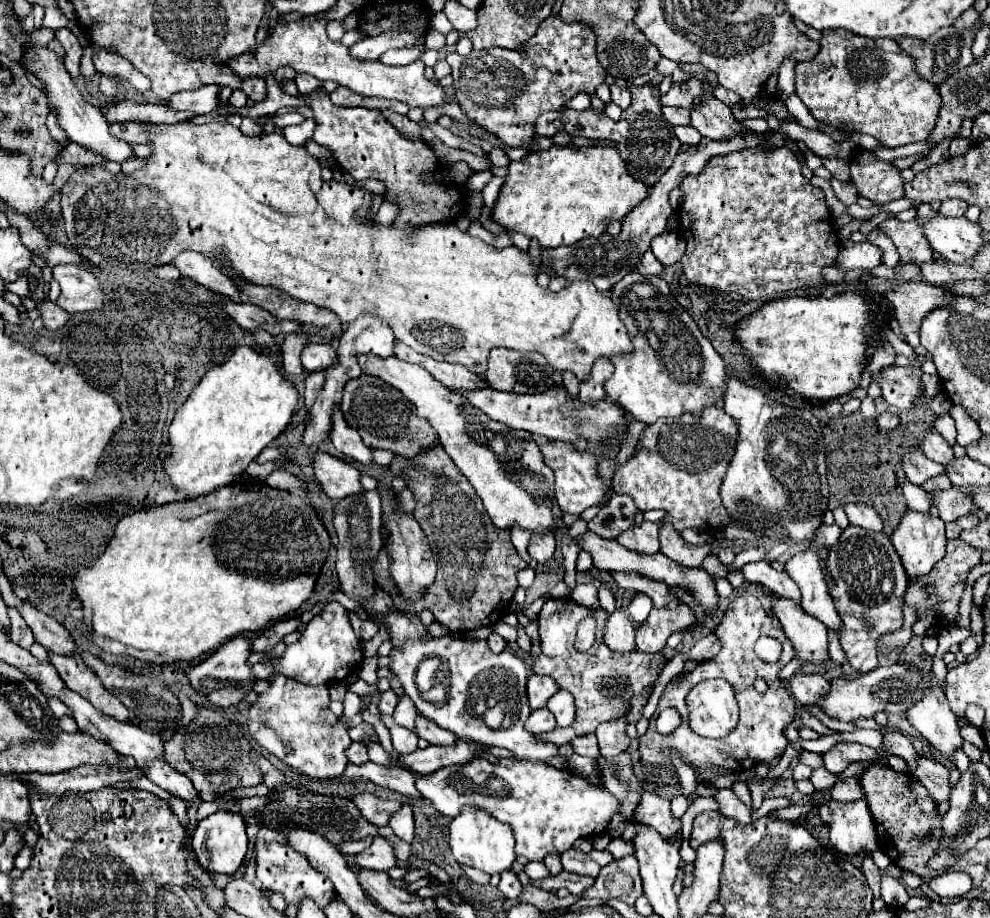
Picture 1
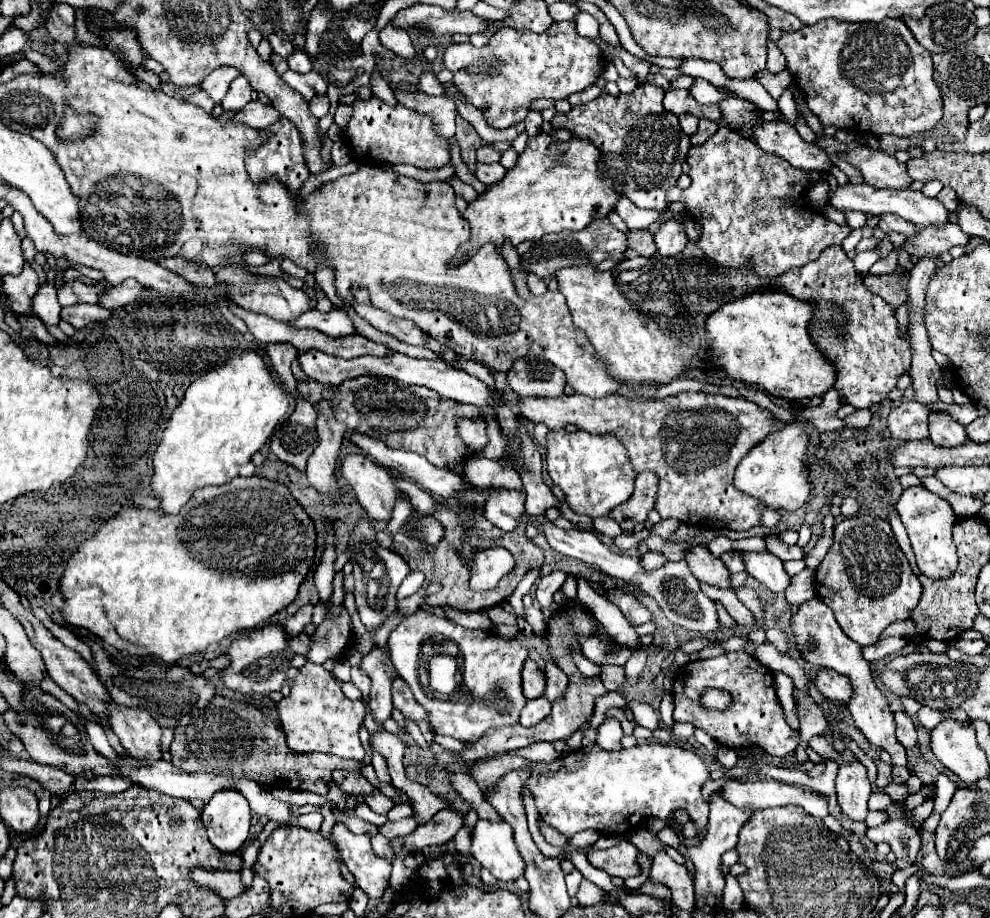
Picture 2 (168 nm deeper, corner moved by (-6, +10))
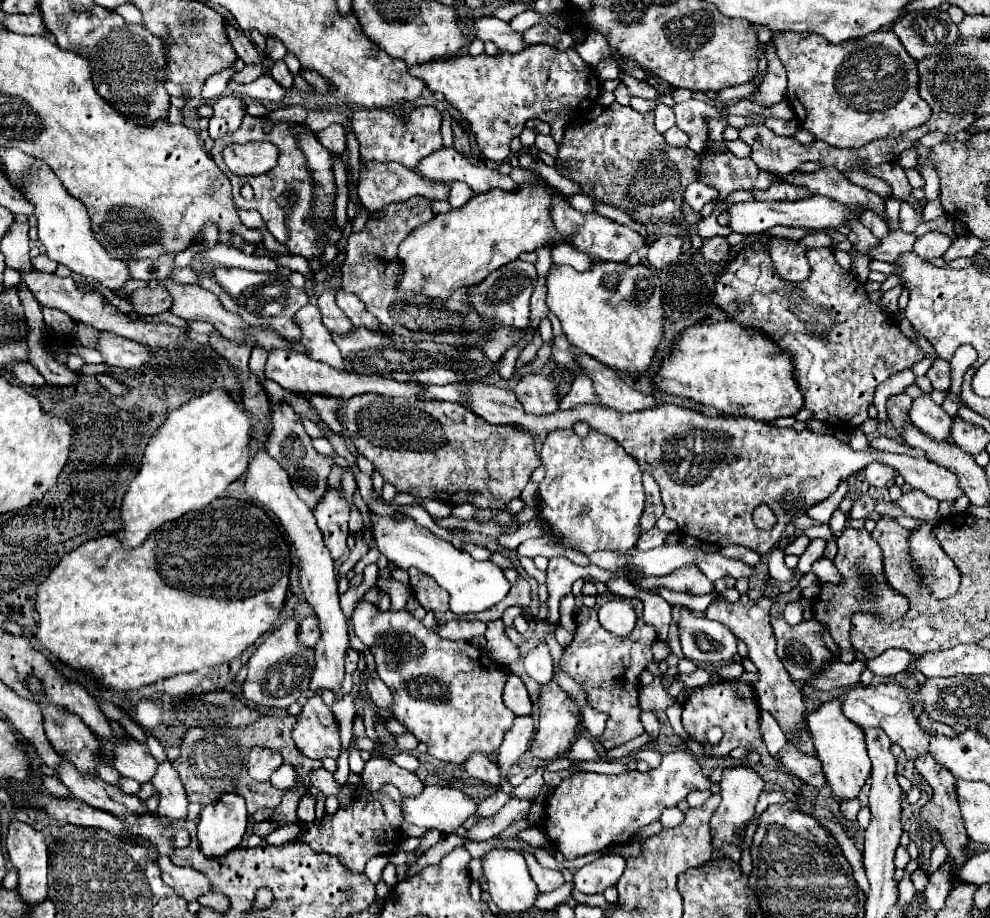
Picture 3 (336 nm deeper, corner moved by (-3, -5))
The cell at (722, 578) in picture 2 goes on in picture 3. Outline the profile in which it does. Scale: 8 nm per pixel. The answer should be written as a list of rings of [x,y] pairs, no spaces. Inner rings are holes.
[[[741,596],[741,602],[729,604],[725,600],[715,600],[705,616],[709,620],[717,620],[723,622],[725,626],[729,626],[737,638],[741,638],[747,648],[749,648],[749,660],[757,666],[759,670],[759,680],[755,684],[755,692],[757,692],[757,704],[761,704],[761,710],[767,710],[775,716],[775,720],[779,722],[781,730],[785,732],[787,742],[791,742],[791,736],[799,738],[799,750],[805,754],[815,754],[813,748],[813,740],[809,736],[809,732],[805,732],[805,702],[803,702],[803,694],[801,690],[795,686],[793,678],[785,672],[779,656],[775,654],[775,638],[773,638],[773,630],[771,630],[771,608],[773,600],[771,598],[759,598],[755,602],[749,600],[749,596]]]

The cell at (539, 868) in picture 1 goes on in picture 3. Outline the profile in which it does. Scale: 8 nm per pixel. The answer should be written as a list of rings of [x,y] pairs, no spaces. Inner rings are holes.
[[[537,864],[529,868],[529,874],[535,880],[539,892],[551,892],[565,882],[559,870],[549,870],[549,868],[543,868],[543,866],[537,866]]]

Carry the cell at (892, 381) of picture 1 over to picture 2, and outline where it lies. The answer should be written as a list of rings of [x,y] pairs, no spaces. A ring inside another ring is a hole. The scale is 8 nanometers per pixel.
[[[842,247],[824,249],[816,261],[784,273],[778,281],[778,289],[792,293],[802,301],[810,299],[818,303],[820,313],[812,325],[812,337],[820,351],[838,367],[838,379],[834,387],[856,409],[880,405],[880,401],[884,401],[896,387],[900,375],[910,371],[910,343],[908,339],[898,337],[898,321],[890,305],[880,295],[874,295],[866,289],[862,277],[854,269],[854,261],[846,257]],[[832,303],[844,307],[848,313],[848,325],[842,329],[842,333],[830,327],[834,319],[830,309]]]

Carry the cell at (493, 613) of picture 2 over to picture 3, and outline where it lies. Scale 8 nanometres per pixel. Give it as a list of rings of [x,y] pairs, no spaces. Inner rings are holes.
[[[451,620],[438,626],[435,632],[442,638],[470,641],[473,637],[484,635],[487,624],[479,620]]]

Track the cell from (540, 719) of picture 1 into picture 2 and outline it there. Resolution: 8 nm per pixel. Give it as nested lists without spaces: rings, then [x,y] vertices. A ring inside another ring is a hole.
[[[538,697],[538,699],[532,699],[526,703],[526,707],[522,709],[522,715],[520,715],[520,723],[530,727],[530,725],[536,725],[538,721],[542,721],[544,717],[548,717],[552,711],[552,703],[546,699],[546,697]]]

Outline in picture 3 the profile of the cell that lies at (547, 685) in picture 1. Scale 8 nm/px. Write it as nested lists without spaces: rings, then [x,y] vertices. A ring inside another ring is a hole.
[[[509,674],[507,684],[505,684],[505,690],[503,690],[503,702],[505,702],[505,706],[507,706],[511,712],[515,712],[515,716],[531,714],[531,700],[529,700],[527,688],[525,688],[525,684],[521,682],[519,676]]]

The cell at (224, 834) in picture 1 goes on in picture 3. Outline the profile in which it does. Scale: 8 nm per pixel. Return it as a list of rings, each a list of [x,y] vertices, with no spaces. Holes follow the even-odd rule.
[[[227,792],[205,806],[197,824],[199,844],[205,856],[223,856],[237,848],[243,840],[247,818],[249,812],[245,800],[243,796],[235,796],[235,792]]]

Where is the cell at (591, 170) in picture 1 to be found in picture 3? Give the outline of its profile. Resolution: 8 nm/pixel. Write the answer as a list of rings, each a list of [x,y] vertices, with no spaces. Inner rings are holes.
[[[521,184],[517,192],[505,192],[505,190],[493,188],[489,192],[475,194],[465,206],[457,210],[449,210],[445,214],[437,214],[429,222],[417,226],[413,234],[409,234],[397,250],[397,258],[403,266],[397,282],[397,290],[403,290],[403,292],[411,290],[415,294],[447,300],[455,290],[463,286],[479,284],[497,268],[517,260],[519,254],[533,252],[541,246],[555,246],[557,242],[561,242],[561,234],[555,230],[553,220],[549,216],[551,192],[555,190],[551,190],[545,184]]]

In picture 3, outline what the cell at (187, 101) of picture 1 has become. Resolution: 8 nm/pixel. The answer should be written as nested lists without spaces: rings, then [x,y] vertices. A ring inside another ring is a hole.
[[[245,64],[245,68],[241,72],[237,72],[233,76],[233,80],[241,82],[241,84],[249,84],[249,82],[253,82],[255,78],[259,78],[263,74],[265,74],[265,66],[263,64]]]

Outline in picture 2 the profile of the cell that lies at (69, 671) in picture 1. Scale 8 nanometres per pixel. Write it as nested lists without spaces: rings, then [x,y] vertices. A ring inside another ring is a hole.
[[[114,701],[108,703],[108,723],[112,731],[118,735],[126,753],[146,761],[148,765],[154,759],[160,759],[158,741],[162,737],[160,725],[150,717],[148,711],[118,705]]]

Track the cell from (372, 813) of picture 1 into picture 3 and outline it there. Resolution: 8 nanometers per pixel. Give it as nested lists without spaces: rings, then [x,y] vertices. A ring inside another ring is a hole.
[[[319,768],[317,772],[313,772],[313,786],[317,790],[323,790],[325,794],[337,794],[337,784],[331,772],[327,772],[325,768]]]

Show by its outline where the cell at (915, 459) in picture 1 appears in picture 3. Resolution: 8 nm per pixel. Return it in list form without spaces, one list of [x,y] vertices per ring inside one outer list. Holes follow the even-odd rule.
[[[905,392],[887,398],[887,416],[897,432],[901,430],[903,424],[909,422],[909,408],[911,408],[911,398]]]

